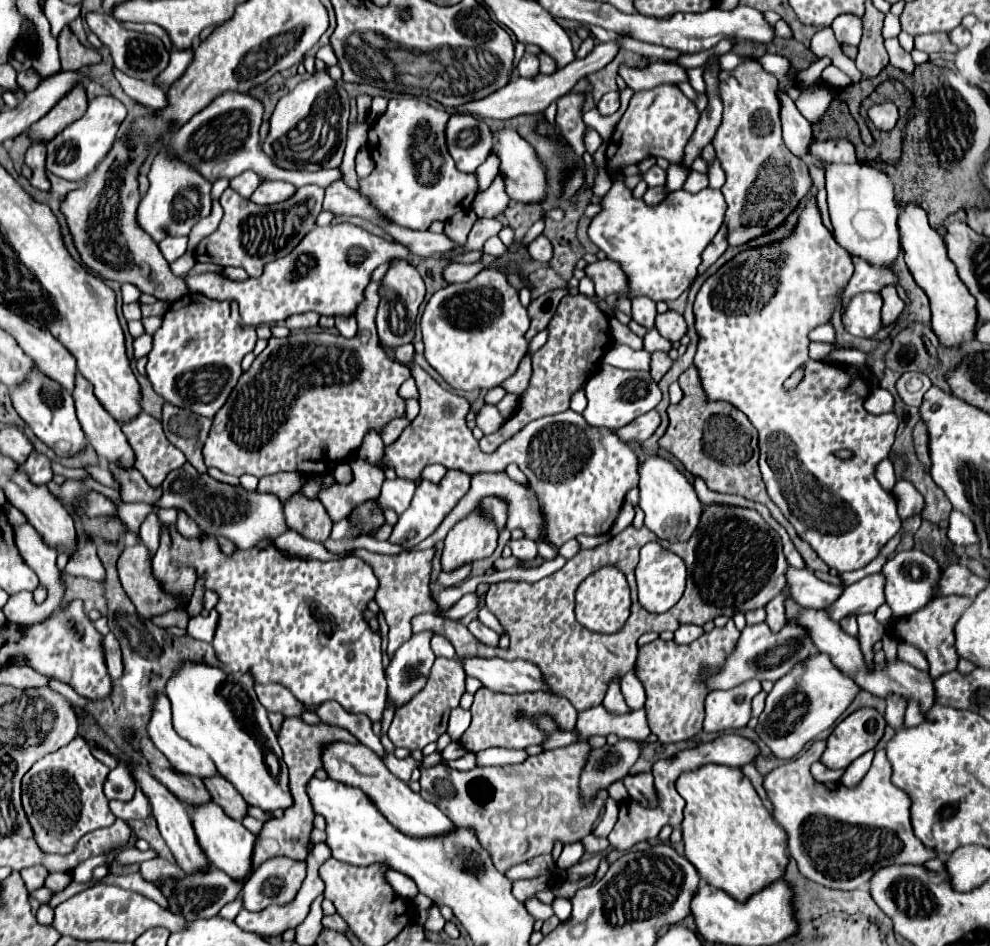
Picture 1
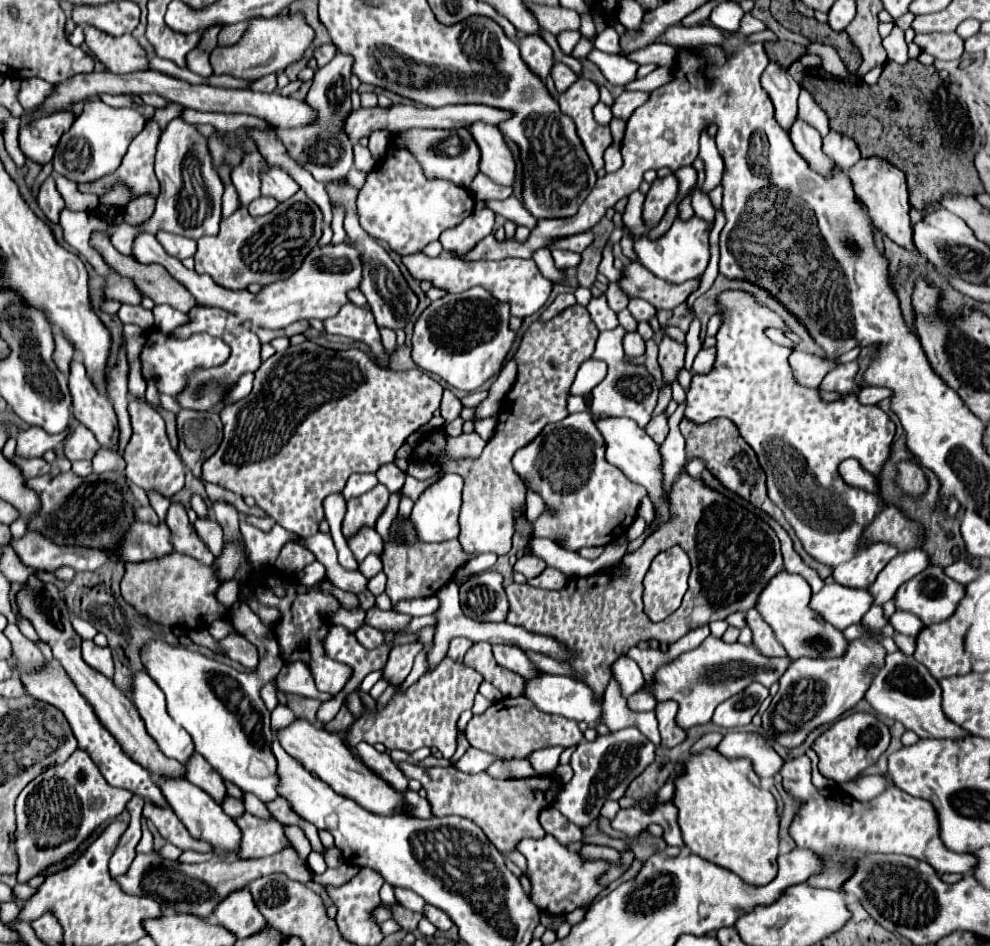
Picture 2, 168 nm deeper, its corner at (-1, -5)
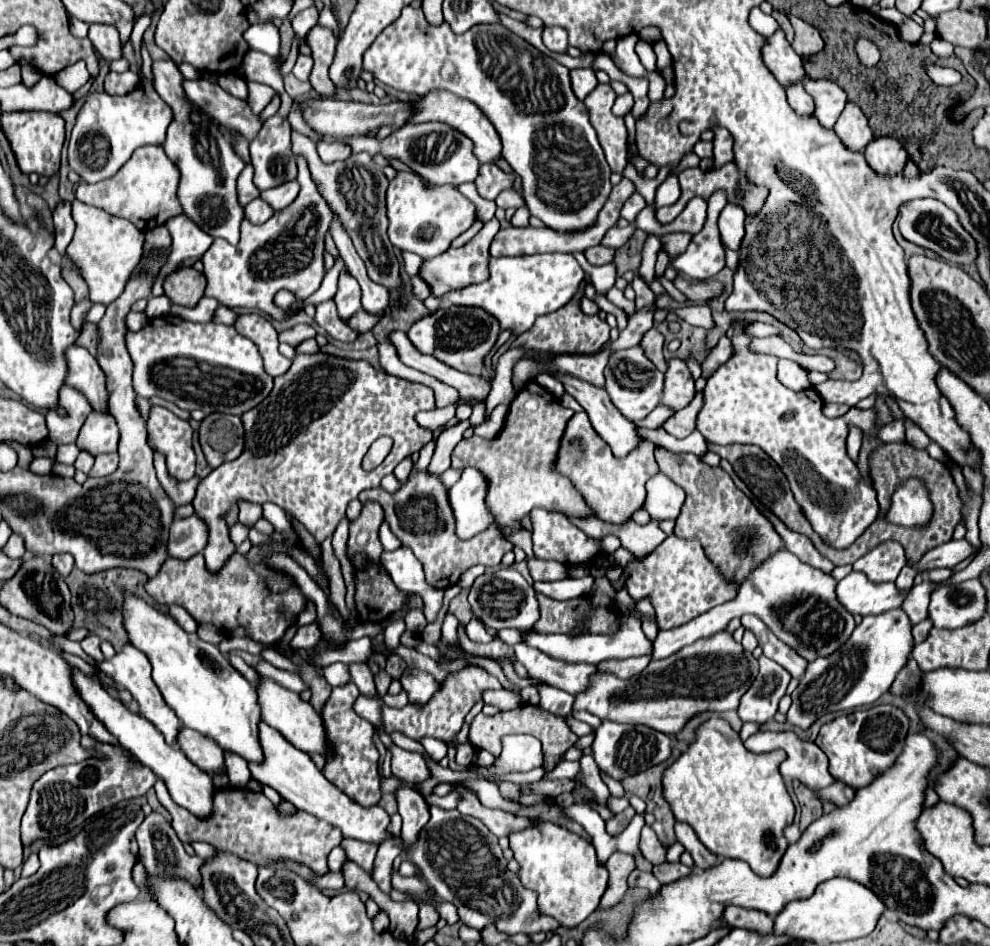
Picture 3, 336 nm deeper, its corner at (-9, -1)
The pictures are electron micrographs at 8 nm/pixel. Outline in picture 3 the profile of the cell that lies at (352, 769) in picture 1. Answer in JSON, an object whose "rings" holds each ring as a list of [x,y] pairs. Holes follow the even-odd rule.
{"rings":[[[260,677],[258,681],[258,705],[262,707],[262,721],[280,731],[296,749],[302,749],[306,753],[318,753],[318,755],[328,755],[328,745],[326,745],[326,731],[324,723],[320,719],[320,713],[306,701],[300,699],[298,693],[282,687],[274,679]]]}

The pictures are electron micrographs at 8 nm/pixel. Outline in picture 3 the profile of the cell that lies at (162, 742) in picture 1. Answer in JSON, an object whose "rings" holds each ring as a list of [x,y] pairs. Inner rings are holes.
{"rings":[[[126,643],[122,647],[120,653],[116,653],[112,659],[104,661],[104,663],[98,663],[98,669],[104,671],[108,677],[112,677],[122,689],[130,691],[132,699],[138,703],[138,713],[142,717],[146,717],[166,739],[166,743],[170,743],[172,747],[176,747],[176,735],[180,731],[180,719],[174,715],[174,711],[170,711],[170,707],[166,707],[166,701],[162,699],[156,683],[152,681],[152,675],[150,675],[150,661],[148,657],[138,651],[136,647],[132,647],[130,643]]]}

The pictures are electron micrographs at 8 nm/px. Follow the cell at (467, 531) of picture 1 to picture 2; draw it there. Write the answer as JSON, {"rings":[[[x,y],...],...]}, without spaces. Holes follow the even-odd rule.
{"rings":[[[578,303],[564,309],[560,315],[546,323],[536,321],[530,325],[516,353],[518,377],[508,395],[502,399],[494,437],[486,443],[478,459],[444,463],[444,473],[458,473],[464,479],[464,503],[460,511],[458,535],[464,553],[496,553],[502,557],[510,551],[514,535],[512,511],[516,507],[524,507],[526,497],[526,487],[512,471],[510,459],[514,451],[528,445],[544,429],[546,423],[562,421],[568,417],[566,401],[570,397],[570,385],[582,361],[592,357],[598,335],[598,327],[592,323],[590,313]]]}

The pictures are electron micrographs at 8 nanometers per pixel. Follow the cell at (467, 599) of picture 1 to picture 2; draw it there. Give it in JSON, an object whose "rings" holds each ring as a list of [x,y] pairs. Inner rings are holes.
{"rings":[[[484,571],[460,587],[462,611],[476,621],[504,621],[508,599],[502,587],[502,575]]]}

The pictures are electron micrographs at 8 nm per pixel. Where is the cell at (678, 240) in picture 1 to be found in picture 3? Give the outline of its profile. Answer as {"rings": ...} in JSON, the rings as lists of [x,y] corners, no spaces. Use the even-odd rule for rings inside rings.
{"rings":[[[706,221],[700,233],[696,233],[688,249],[672,261],[676,271],[682,271],[694,281],[706,281],[720,273],[726,265],[726,251],[720,241],[716,221]]]}

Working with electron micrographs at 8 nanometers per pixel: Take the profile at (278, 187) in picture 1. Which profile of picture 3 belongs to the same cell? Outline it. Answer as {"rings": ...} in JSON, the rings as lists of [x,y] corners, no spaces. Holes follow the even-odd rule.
{"rings":[[[260,197],[254,199],[254,201],[250,201],[244,209],[246,209],[246,219],[248,219],[250,223],[254,223],[254,225],[266,223],[266,221],[274,215],[274,209],[272,209],[266,201],[262,201]]]}

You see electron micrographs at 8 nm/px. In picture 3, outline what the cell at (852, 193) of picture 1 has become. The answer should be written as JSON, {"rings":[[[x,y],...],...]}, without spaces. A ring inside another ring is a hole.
{"rings":[[[790,83],[786,87],[786,95],[788,95],[788,103],[800,113],[800,115],[812,115],[814,113],[814,101],[812,97],[806,93],[804,83]]]}

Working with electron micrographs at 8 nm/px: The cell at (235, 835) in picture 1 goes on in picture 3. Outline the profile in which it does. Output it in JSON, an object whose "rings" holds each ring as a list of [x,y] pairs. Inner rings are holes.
{"rings":[[[72,667],[70,671],[72,671],[72,683],[74,683],[76,691],[82,695],[84,703],[90,705],[90,713],[102,721],[102,725],[118,739],[118,743],[120,743],[124,749],[128,749],[142,765],[150,767],[150,769],[166,783],[166,787],[168,787],[168,791],[170,791],[172,799],[174,799],[178,805],[186,807],[186,809],[192,811],[196,817],[208,817],[210,811],[212,811],[212,795],[214,795],[212,777],[210,777],[208,773],[200,771],[192,761],[188,761],[188,757],[186,757],[180,749],[170,747],[170,745],[162,739],[160,731],[158,731],[154,725],[150,725],[146,719],[142,719],[142,715],[128,711],[128,709],[124,707],[124,703],[122,703],[116,695],[108,693],[96,679],[84,675],[84,673],[82,673],[80,669],[76,669],[76,667]]]}

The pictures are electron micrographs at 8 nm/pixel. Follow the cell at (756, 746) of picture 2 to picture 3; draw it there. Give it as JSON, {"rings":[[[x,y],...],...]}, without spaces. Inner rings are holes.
{"rings":[[[760,731],[760,733],[752,735],[750,739],[746,739],[744,747],[750,749],[752,753],[770,753],[770,751],[778,751],[778,749],[786,751],[788,759],[784,763],[780,763],[780,775],[782,777],[790,777],[790,779],[798,779],[798,781],[802,781],[810,789],[822,789],[822,787],[828,787],[828,785],[834,783],[832,775],[828,773],[828,757],[824,755],[824,751],[818,745],[800,739],[792,731],[786,731],[786,733]]]}

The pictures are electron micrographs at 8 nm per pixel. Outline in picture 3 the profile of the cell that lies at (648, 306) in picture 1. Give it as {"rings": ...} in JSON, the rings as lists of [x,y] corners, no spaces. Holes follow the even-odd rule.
{"rings":[[[636,275],[634,281],[632,281],[632,289],[636,291],[636,309],[642,309],[646,307],[648,303],[654,303],[656,295],[650,291],[650,287]]]}

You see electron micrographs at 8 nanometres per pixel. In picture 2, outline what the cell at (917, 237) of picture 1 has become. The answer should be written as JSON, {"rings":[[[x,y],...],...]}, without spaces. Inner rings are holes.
{"rings":[[[870,157],[870,159],[860,159],[854,167],[850,167],[848,177],[852,179],[856,197],[868,207],[868,217],[872,219],[872,225],[880,229],[888,239],[898,243],[900,247],[908,251],[918,251],[912,239],[914,231],[912,231],[912,221],[910,221],[910,201],[908,201],[904,173],[884,159]]]}

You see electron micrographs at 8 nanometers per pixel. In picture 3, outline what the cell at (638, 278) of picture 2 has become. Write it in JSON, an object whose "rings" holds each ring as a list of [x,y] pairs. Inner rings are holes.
{"rings":[[[676,277],[674,285],[694,303],[708,303],[724,293],[724,285],[720,281],[702,281],[702,283],[692,283],[684,281],[682,277]]]}

